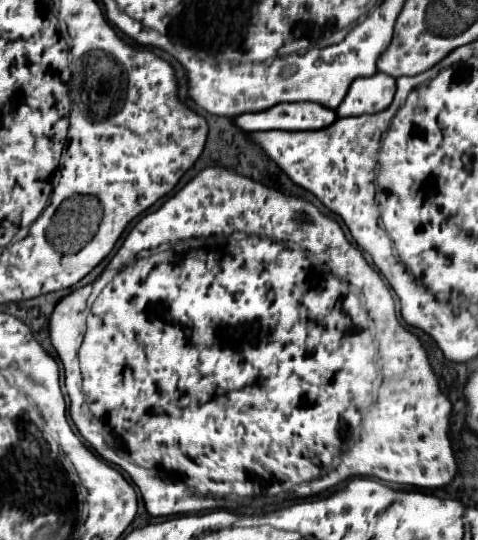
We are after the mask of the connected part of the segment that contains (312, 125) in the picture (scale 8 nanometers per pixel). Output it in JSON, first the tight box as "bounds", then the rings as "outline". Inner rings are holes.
{"bounds":[235,103,337,131],"outline":[[[281,103],[257,115],[239,115],[235,123],[243,131],[317,131],[329,127],[337,119],[335,111],[319,103]]]}

